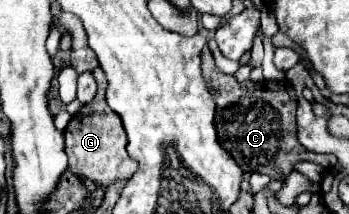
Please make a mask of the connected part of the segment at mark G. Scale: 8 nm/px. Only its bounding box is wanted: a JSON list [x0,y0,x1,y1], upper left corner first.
[65,68,137,188]

